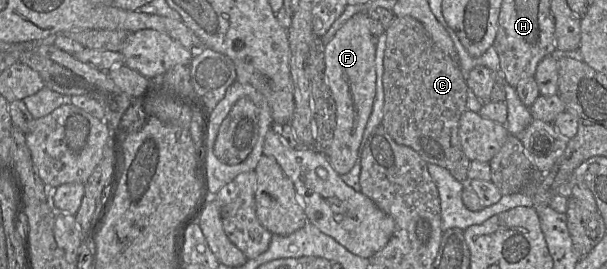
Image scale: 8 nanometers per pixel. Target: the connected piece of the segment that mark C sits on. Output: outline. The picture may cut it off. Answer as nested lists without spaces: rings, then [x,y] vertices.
[[[411,16],[395,17],[386,30],[386,36],[382,126],[396,143],[412,148],[427,164],[446,168],[455,179],[467,184],[471,160],[464,153],[459,137],[460,118],[467,109],[469,87],[466,74],[455,60],[436,45],[423,24]]]

